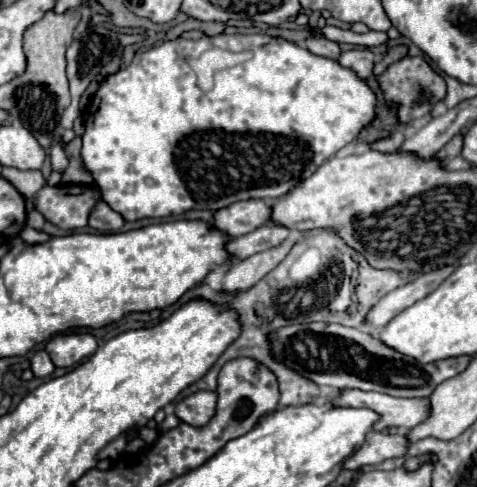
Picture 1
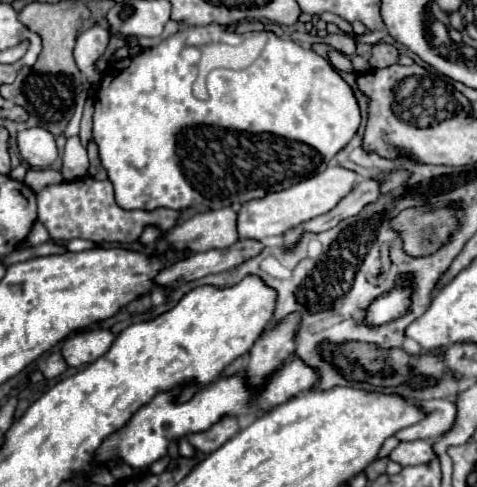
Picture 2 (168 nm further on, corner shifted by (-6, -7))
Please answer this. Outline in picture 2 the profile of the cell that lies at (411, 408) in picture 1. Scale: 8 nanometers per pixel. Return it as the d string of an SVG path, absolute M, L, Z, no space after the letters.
M448 399L424 401L424 409L426 409L426 419L396 433L396 437L400 441L436 439L454 427L454 421L456 421L456 403L454 401L448 401Z

